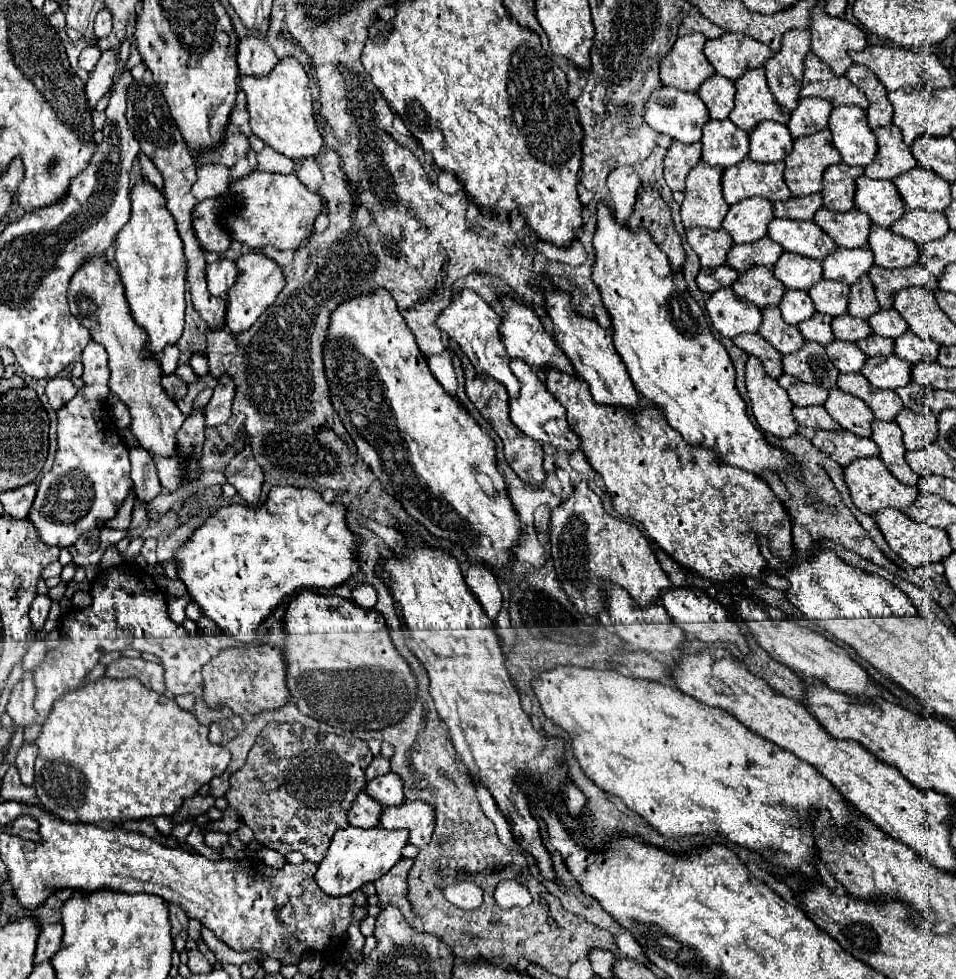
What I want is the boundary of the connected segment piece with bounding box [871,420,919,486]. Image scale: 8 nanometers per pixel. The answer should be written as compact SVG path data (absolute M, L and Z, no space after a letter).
M873 422L873 436L875 444L881 450L881 460L887 470L905 486L917 486L919 476L909 468L905 462L905 446L901 442L901 428L895 422Z

